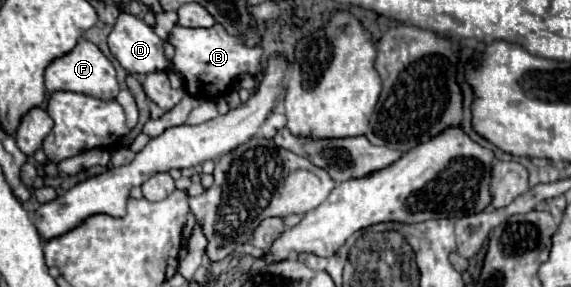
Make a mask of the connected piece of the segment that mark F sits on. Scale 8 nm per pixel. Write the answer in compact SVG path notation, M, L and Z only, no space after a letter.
M80 39L78 45L54 59L48 67L46 67L46 89L48 93L54 93L54 91L76 91L76 93L84 93L84 95L90 95L90 97L98 97L98 99L104 99L104 101L112 101L116 99L120 87L118 87L117 73L114 71L113 64L106 59L106 55L90 41L86 39Z

